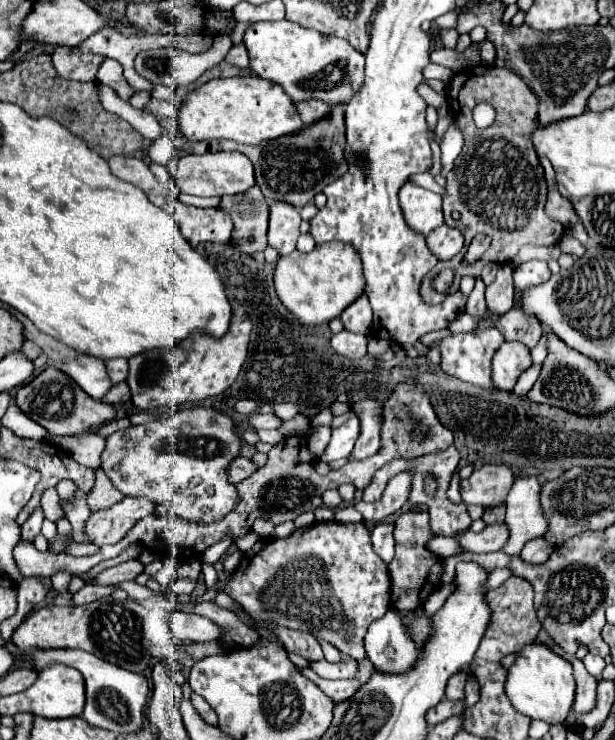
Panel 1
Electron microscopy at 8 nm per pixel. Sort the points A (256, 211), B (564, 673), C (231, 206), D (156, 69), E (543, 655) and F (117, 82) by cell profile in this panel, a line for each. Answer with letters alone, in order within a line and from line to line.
A C
B E
D
F

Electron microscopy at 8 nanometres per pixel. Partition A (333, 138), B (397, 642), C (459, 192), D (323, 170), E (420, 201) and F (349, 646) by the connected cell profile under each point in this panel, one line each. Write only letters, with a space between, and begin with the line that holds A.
A D
B
C
E
F

